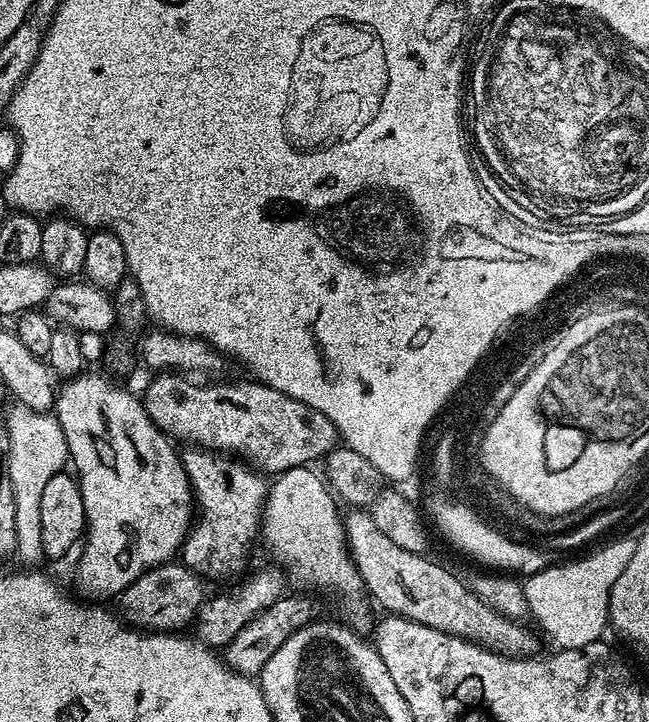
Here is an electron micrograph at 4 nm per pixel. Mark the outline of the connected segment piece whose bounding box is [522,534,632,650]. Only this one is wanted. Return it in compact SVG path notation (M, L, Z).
M624 534L618 540L610 541L605 548L590 553L585 560L560 564L557 568L547 566L523 581L531 619L540 623L539 631L544 631L556 643L557 649L581 648L605 635L604 627L607 629L610 624L610 590L618 580L618 574L622 574L626 562L630 562L631 552L632 544Z

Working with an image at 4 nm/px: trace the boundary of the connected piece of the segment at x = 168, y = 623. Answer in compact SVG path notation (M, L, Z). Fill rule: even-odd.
M169 562L159 564L130 582L130 586L120 593L118 603L124 607L123 615L129 625L146 632L176 634L196 620L197 612L206 601L204 587L205 581L191 568L185 568L180 562Z

